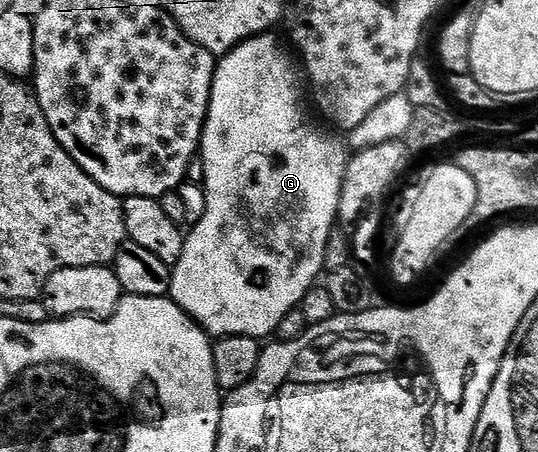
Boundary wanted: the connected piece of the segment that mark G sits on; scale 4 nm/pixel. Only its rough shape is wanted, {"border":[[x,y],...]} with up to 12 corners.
{"border":[[272,35],[219,57],[170,299],[268,338],[325,271],[349,149]]}

